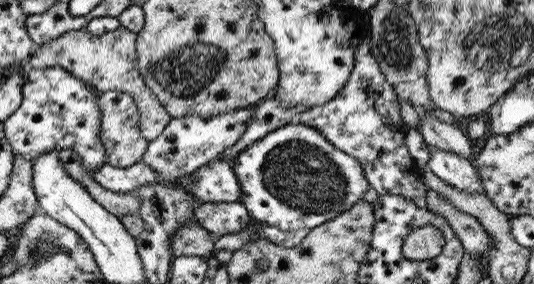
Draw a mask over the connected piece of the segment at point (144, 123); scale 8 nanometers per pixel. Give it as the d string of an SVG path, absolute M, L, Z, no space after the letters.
M122 26L116 31L96 36L86 29L67 31L48 43L34 46L29 57L28 66L36 69L62 68L76 79L84 81L97 93L122 91L134 100L139 116L139 133L147 141L160 136L164 127L171 121L165 109L159 105L150 89L144 86L143 79L137 70L137 53L135 41L137 34L128 32Z

